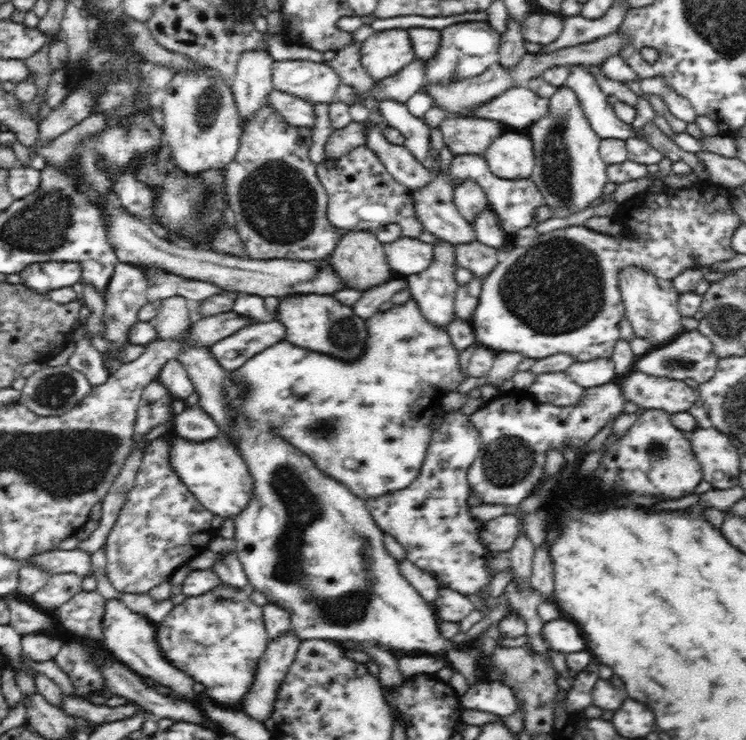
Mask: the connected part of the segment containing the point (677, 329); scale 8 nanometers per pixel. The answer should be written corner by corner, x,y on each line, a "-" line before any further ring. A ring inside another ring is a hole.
626,267
619,272
619,291
622,297
625,317
632,324
637,337
650,342
653,347
666,345
684,332
683,317
679,310
681,295
673,281
654,277
650,271
640,267

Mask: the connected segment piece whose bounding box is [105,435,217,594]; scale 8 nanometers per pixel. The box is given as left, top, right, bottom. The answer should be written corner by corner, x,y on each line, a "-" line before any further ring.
162,435
148,444
134,488
130,488
105,542
106,576
120,593
147,594
154,586
169,579
170,574
174,574
181,566
208,550
210,540
217,536
212,523
215,514
203,507
170,465
170,452
174,448
172,437

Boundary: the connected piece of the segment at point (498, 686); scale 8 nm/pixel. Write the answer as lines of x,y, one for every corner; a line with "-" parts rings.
482,678
460,697
462,708
491,712
501,718
514,715
519,702
512,689
500,681

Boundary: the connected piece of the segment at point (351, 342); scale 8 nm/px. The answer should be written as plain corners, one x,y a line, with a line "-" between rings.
296,294
279,298
279,310
274,321
280,322
287,329
286,341
297,345
299,348
325,353
332,357
338,357
340,361
358,361
359,357
367,350
366,321
354,314
352,307
342,304
340,300
331,294

